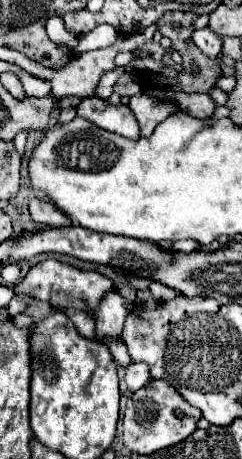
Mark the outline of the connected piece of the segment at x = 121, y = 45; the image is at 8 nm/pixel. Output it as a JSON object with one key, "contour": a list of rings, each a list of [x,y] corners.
{"contour":[[[152,24],[144,32],[134,34],[134,36],[120,36],[112,46],[102,48],[102,50],[92,50],[88,54],[80,54],[80,56],[72,56],[70,62],[62,68],[62,70],[52,70],[52,80],[48,80],[52,84],[52,92],[56,98],[66,98],[66,96],[78,96],[78,98],[94,98],[96,96],[96,86],[100,82],[100,76],[106,70],[114,68],[114,56],[118,52],[126,52],[126,50],[136,50],[138,46],[142,46],[146,40],[150,40],[157,31],[155,24]]]}

